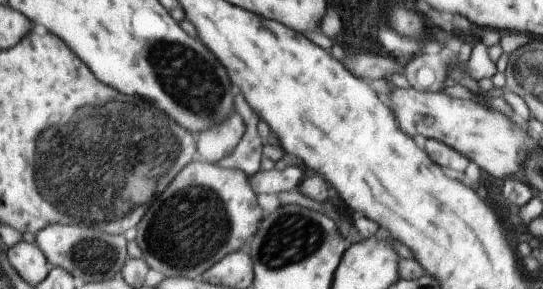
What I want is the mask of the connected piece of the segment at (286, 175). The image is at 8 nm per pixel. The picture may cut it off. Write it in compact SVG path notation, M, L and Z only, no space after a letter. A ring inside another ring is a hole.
M285 168L284 170L260 170L251 176L251 185L255 192L277 195L279 192L289 192L300 186L303 178L301 168Z

